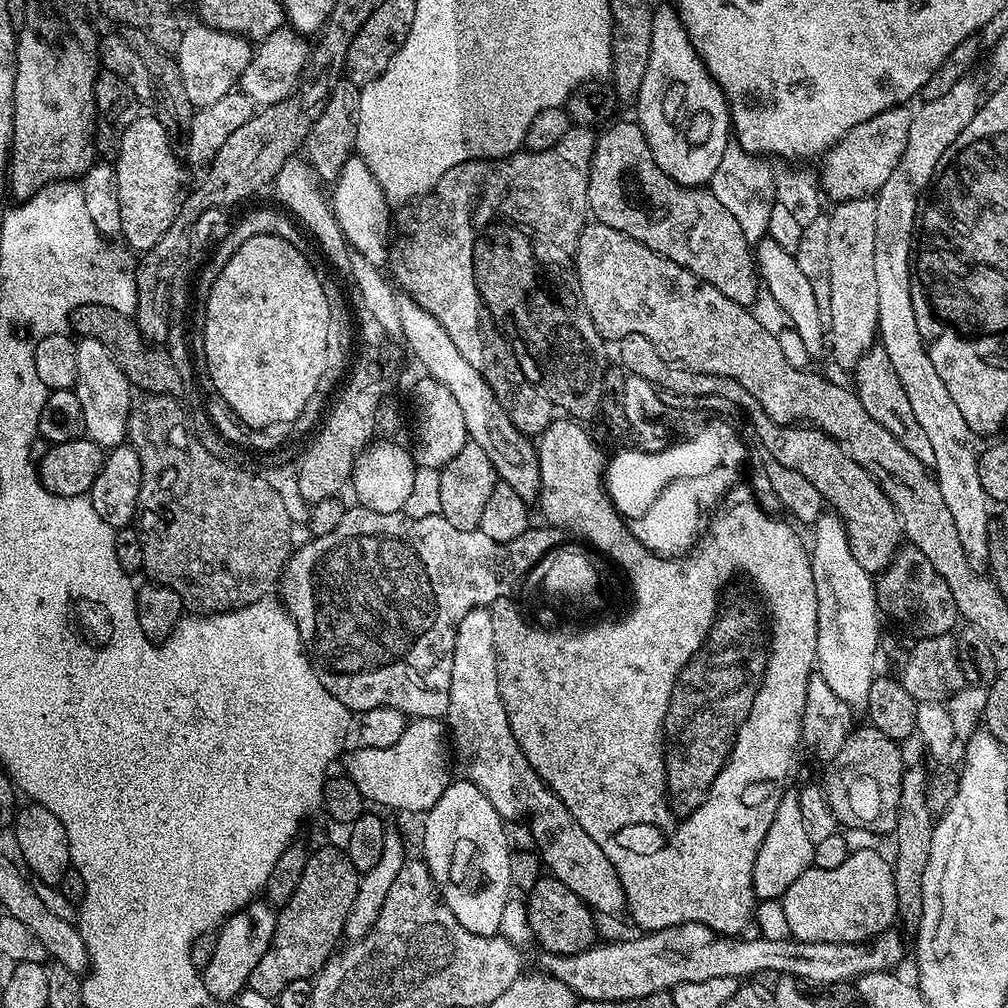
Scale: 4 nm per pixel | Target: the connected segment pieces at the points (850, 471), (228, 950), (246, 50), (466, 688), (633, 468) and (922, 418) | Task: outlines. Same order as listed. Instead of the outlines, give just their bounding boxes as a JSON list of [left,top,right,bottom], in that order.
[[618,334,902,574],[202,902,277,1002],[174,26,254,110],[446,608,626,916],[605,420,748,520],[874,78,990,564]]

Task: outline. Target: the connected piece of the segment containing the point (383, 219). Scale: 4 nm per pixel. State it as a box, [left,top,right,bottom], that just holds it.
[330,154,390,269]

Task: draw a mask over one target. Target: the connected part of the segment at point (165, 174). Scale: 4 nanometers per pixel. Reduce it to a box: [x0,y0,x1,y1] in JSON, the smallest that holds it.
[114,114,188,254]

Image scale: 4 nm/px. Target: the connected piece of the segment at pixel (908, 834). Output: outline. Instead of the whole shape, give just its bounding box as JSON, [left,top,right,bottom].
[892,765,935,934]

